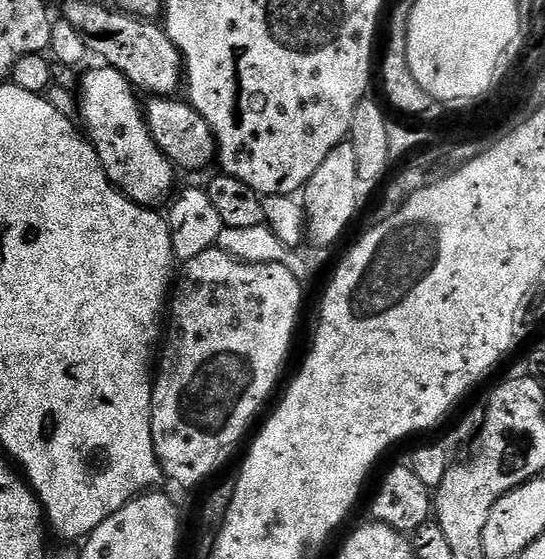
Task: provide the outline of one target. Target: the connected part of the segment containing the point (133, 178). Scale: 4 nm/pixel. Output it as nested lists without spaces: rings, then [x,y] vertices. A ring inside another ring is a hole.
[[[98,64],[95,70],[88,71],[82,78],[80,122],[93,142],[112,185],[141,206],[158,208],[161,202],[169,203],[175,193],[176,167],[153,139],[143,103],[138,103],[137,97],[134,87],[119,70]]]

